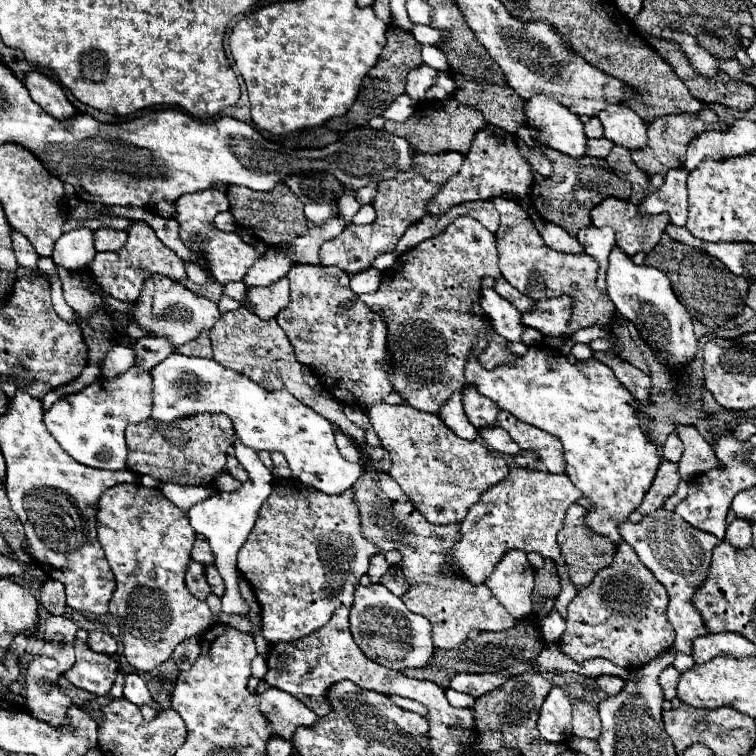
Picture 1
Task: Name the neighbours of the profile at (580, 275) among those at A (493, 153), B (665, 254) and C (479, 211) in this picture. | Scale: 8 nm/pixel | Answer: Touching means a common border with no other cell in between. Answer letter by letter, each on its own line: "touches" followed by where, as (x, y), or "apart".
A: touches (505, 195)
B: apart
C: touches (498, 211)

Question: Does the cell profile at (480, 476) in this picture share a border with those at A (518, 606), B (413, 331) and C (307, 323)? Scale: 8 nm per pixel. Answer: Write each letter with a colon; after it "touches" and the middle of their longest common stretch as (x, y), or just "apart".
A: apart
B: touches (420, 410)
C: touches (372, 404)

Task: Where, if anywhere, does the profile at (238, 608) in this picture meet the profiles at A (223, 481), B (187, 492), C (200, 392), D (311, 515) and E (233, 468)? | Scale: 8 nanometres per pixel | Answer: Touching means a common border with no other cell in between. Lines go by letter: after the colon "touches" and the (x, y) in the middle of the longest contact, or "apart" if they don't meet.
A: touches (229, 491)
B: touches (200, 500)
C: touches (245, 443)
D: touches (253, 527)
E: touches (243, 468)

